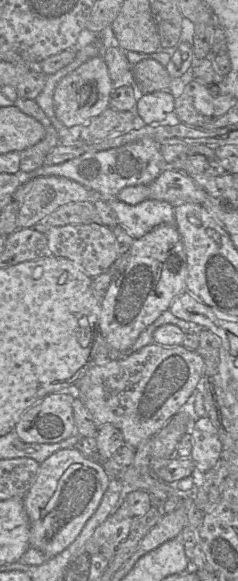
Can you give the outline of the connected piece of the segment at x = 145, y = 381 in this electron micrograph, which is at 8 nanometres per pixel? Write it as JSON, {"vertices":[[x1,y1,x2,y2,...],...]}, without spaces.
{"vertices":[[156,343,146,345,122,359,105,365,92,366,71,389,91,413,97,426,111,424,118,428,126,445,137,448,160,431,189,401,202,378,205,365,197,351,182,345,163,346]]}

